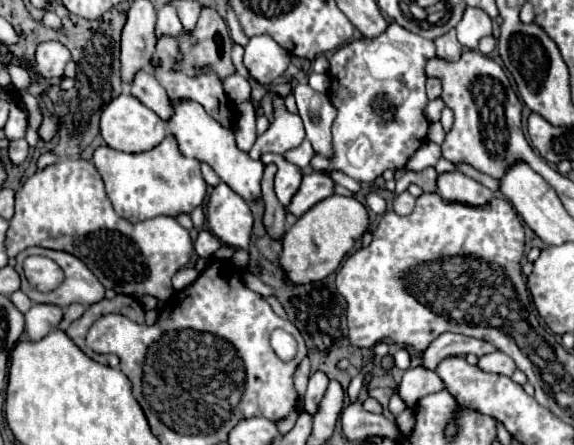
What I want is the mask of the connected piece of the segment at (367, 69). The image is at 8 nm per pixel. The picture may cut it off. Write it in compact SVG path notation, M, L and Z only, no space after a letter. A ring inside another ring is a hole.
M389 23L387 31L375 39L357 39L351 41L343 47L339 47L333 57L329 59L331 69L331 89L329 89L329 99L337 107L337 119L333 121L333 145L335 153L331 159L315 155L311 161L311 171L303 175L301 187L285 207L287 213L293 213L295 217L301 217L305 211L309 211L315 203L323 201L325 197L333 195L333 181L325 175L325 171L345 171L349 177L357 181L371 183L375 181L385 169L399 169L403 163L425 143L427 139L427 119L423 117L423 107L427 105L427 95L425 95L425 73L423 65L427 57L435 55L435 43L431 39L419 37L415 33L407 33L401 25Z

